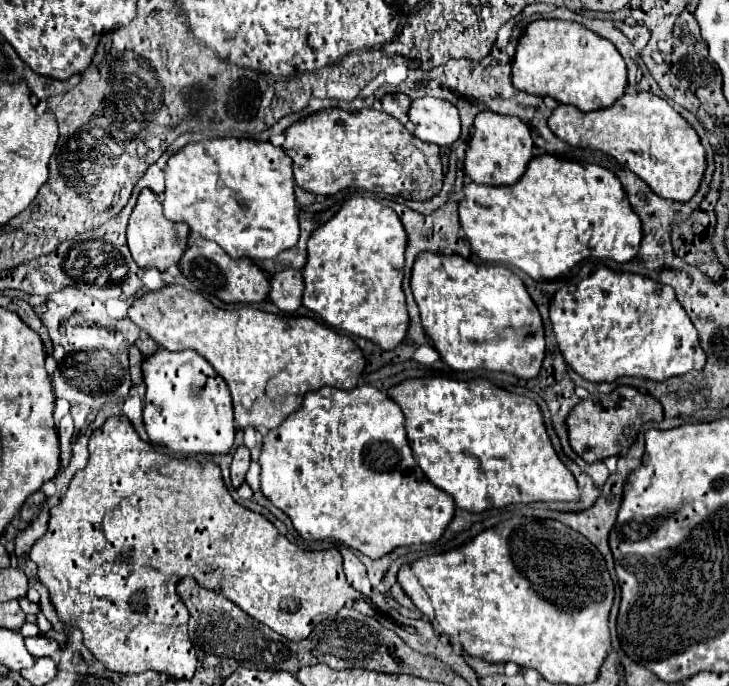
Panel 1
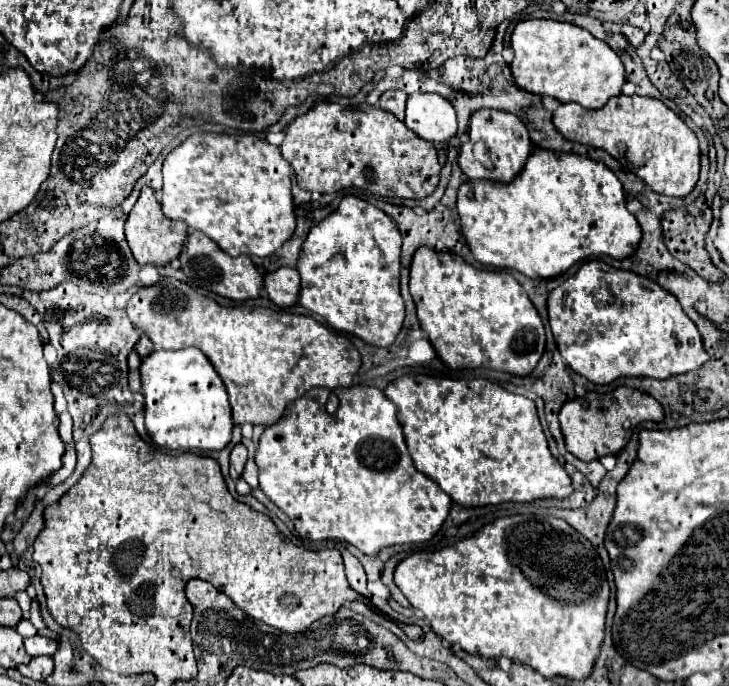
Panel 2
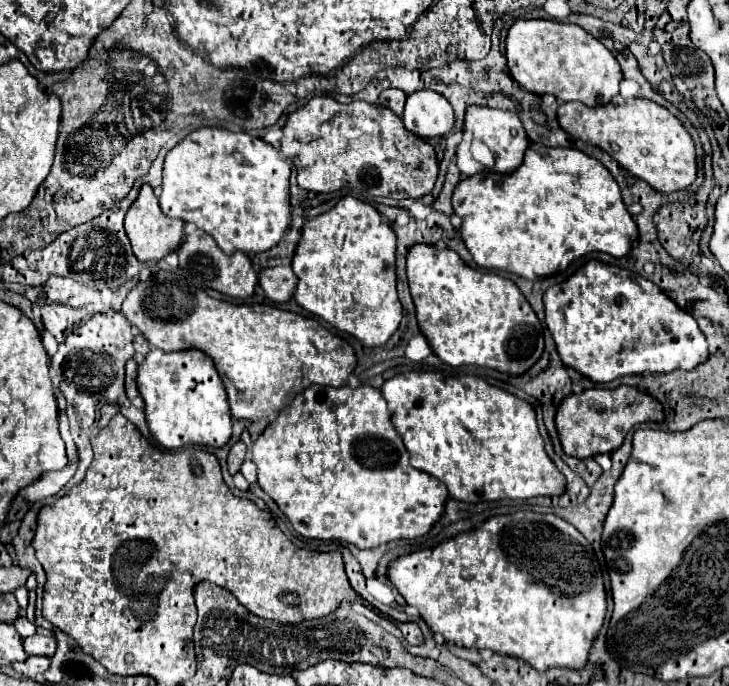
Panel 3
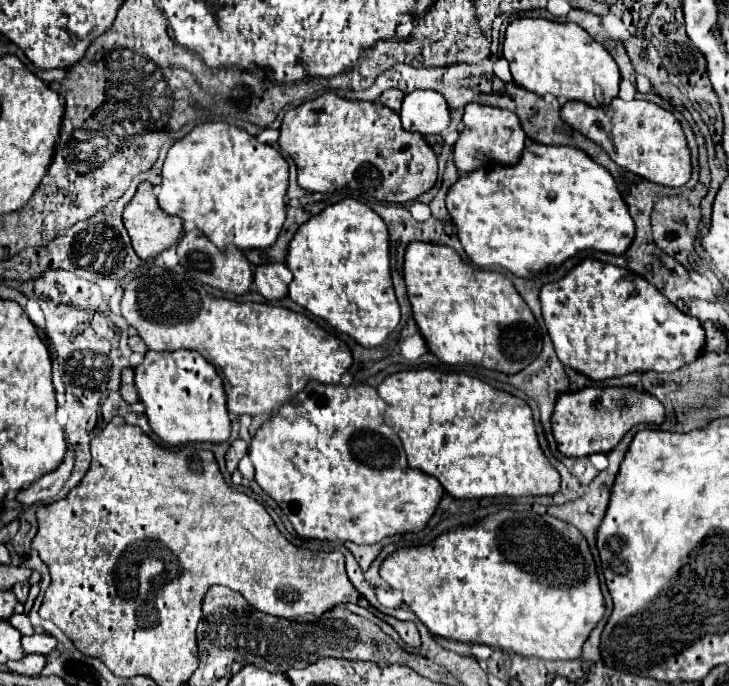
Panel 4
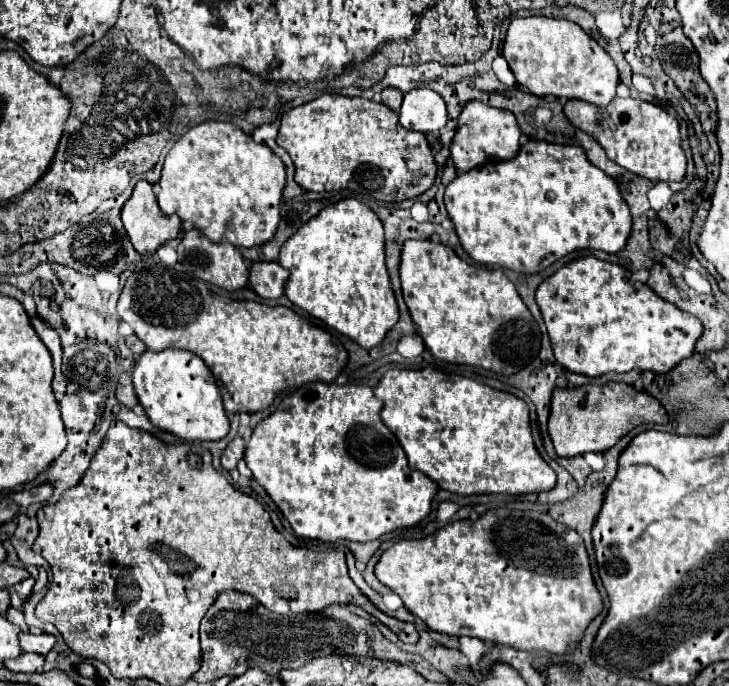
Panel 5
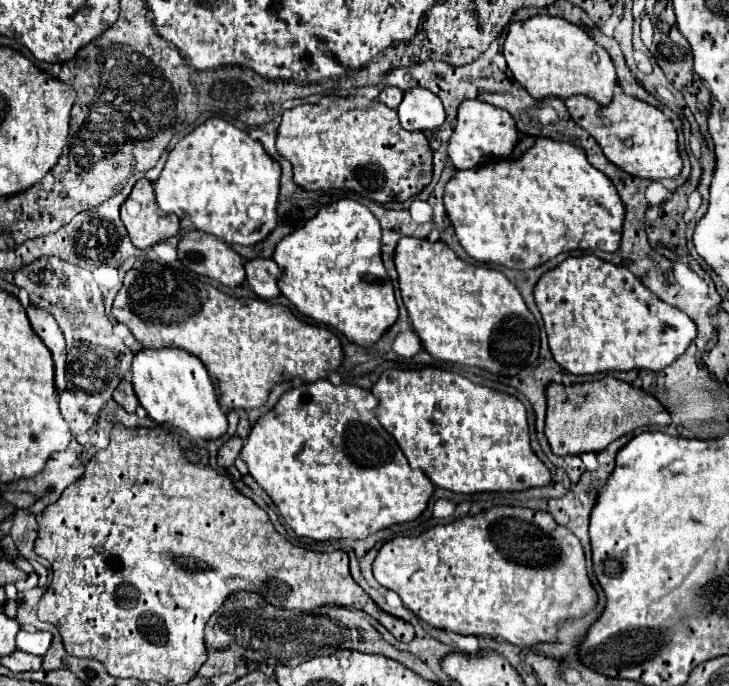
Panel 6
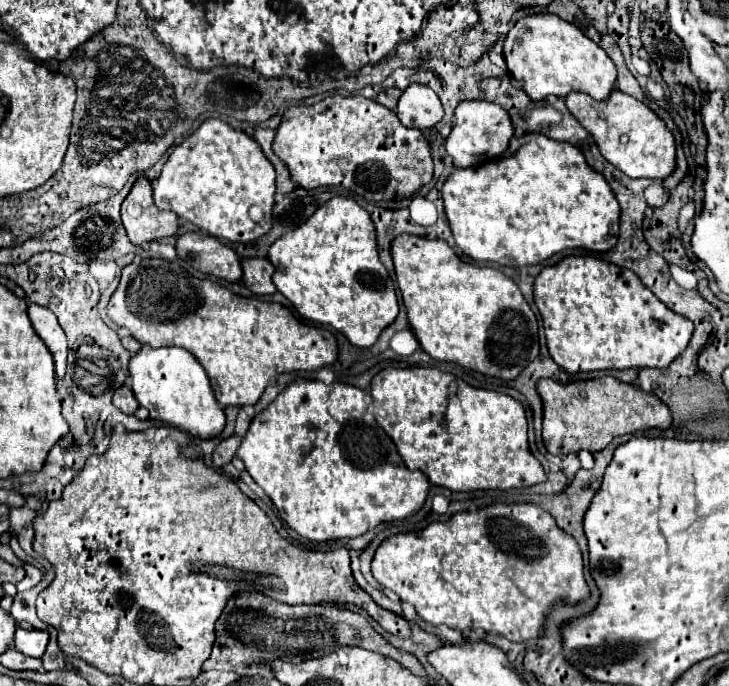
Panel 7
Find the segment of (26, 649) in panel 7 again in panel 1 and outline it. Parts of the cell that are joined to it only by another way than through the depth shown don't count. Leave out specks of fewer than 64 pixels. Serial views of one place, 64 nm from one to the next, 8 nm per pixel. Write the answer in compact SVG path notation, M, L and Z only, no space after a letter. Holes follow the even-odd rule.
M42 634L34 636L34 638L26 638L26 648L34 658L42 658L42 656L54 656L60 646L54 638L46 638Z

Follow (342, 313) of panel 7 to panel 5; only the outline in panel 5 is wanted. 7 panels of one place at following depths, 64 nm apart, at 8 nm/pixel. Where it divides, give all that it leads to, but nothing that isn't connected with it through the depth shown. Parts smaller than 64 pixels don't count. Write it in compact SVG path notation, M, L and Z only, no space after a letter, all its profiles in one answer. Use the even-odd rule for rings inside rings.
M344 198L310 218L284 242L280 260L290 270L286 296L310 316L322 320L362 348L374 348L398 322L398 306L386 272L384 228L362 202Z

